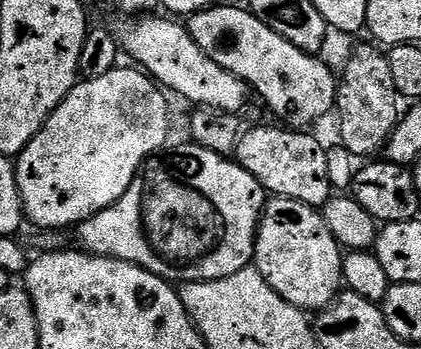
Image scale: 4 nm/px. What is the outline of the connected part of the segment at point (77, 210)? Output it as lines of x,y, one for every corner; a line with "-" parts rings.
116,67
112,71
108,71
108,75
79,80
78,84
74,86
74,90
58,104
54,114
46,120
42,130
26,144
24,151
18,154
16,164
18,166
18,187
22,196
22,211
25,220
29,224
31,221
32,224
38,225
34,227
39,230
66,231
69,225
77,227
92,215
96,215
108,206
116,204
124,195
124,191
128,191
128,187
134,182
139,169
146,160
155,156
167,144
167,142
165,143
166,136
170,133
170,109
166,106
167,94
145,72
134,67
129,67
130,69
122,68

